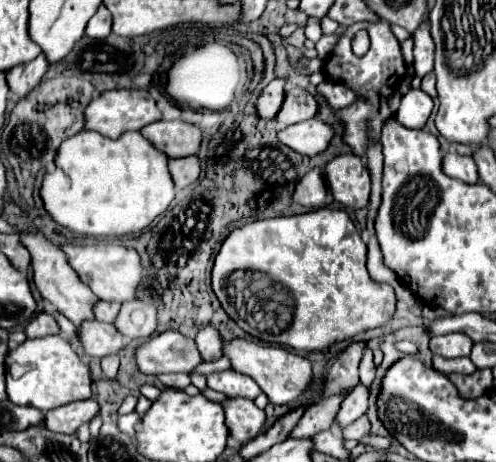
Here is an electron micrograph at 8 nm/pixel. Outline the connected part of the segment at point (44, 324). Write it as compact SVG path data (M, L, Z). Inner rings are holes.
M39 312L27 326L25 326L25 334L27 338L41 338L41 336L49 336L49 334L57 334L59 326L55 322L55 318L49 312Z

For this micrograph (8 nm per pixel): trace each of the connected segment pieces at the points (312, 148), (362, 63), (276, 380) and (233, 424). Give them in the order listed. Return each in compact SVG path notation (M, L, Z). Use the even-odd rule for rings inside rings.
M311 118L311 120L283 128L279 132L279 140L299 154L315 156L327 150L333 134L335 130L329 124L325 124L319 118Z
M377 20L377 24L353 24L345 30L345 34L341 36L341 40L337 42L337 46L333 48L331 56L327 58L325 66L325 76L333 82L343 82L347 84L351 90L357 92L359 100L345 108L345 110L339 110L337 116L339 120L345 124L345 142L353 148L355 154L363 156L365 154L365 148L371 140L379 140L381 136L381 126L383 126L383 120L387 120L391 116L391 110L387 106L387 100L389 96L399 88L399 82L403 80L405 76L405 62L401 58L401 48L399 48L399 40L393 36L393 30L389 28L387 22L383 20ZM359 30L367 30L369 34L369 40L371 40L371 46L369 46L369 52L365 56L355 56L351 52L351 42L353 42L353 36L359 32Z
M235 338L223 346L223 356L229 358L231 368L251 376L259 388L267 394L271 404L293 404L297 402L303 392L311 386L311 364L307 358L289 352L279 346L271 346L263 341L249 341L243 338Z
M225 398L221 402L229 436L239 444L253 440L263 430L265 412L245 398Z

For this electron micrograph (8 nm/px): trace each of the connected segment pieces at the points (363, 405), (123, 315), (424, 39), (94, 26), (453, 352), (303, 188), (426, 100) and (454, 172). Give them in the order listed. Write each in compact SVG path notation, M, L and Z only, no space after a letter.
M357 384L357 386L345 396L345 400L341 402L341 408L339 408L337 416L335 416L335 424L337 424L339 428L345 428L345 426L349 426L353 420L357 420L359 416L363 416L365 410L367 410L367 396L369 396L367 388L361 386L361 384Z
M129 302L121 304L117 320L113 326L131 340L143 340L155 334L157 328L157 310L151 304Z
M425 20L421 28L417 28L417 32L413 34L413 40L415 40L413 68L415 68L415 74L423 78L427 72L433 70L433 56L435 56L435 44L429 32L429 20Z
M103 4L95 12L95 16L89 20L85 34L89 38L107 38L111 34L111 14Z
M447 334L433 338L429 342L429 348L433 354L439 354L443 358L459 358L459 356L469 356L473 342L465 334Z
M319 168L309 170L301 182L297 184L295 192L293 192L293 200L303 204L303 206L311 206L311 208L321 208L329 204L329 188L325 184L325 178L321 174Z
M409 90L401 98L401 106L395 114L397 122L407 128L423 128L433 110L433 100L423 90Z
M449 152L449 154L443 156L441 168L449 178L455 178L455 180L461 180L461 182L467 182L467 184L477 184L479 182L477 166L475 166L471 156Z

